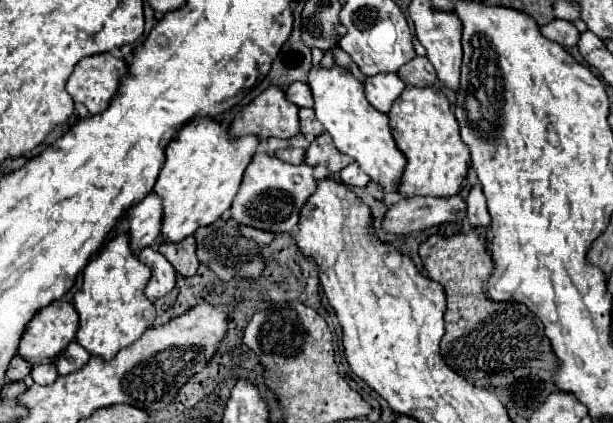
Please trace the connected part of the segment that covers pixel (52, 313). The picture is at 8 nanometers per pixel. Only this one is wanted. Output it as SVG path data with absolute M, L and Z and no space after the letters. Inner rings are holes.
M53 301L45 309L41 309L25 327L21 343L19 343L19 355L33 365L31 377L35 383L49 385L57 379L57 369L53 365L53 359L65 351L65 347L75 339L75 333L79 329L79 317L77 311L73 309L71 303L67 301ZM37 363L47 363L47 365L37 365Z

